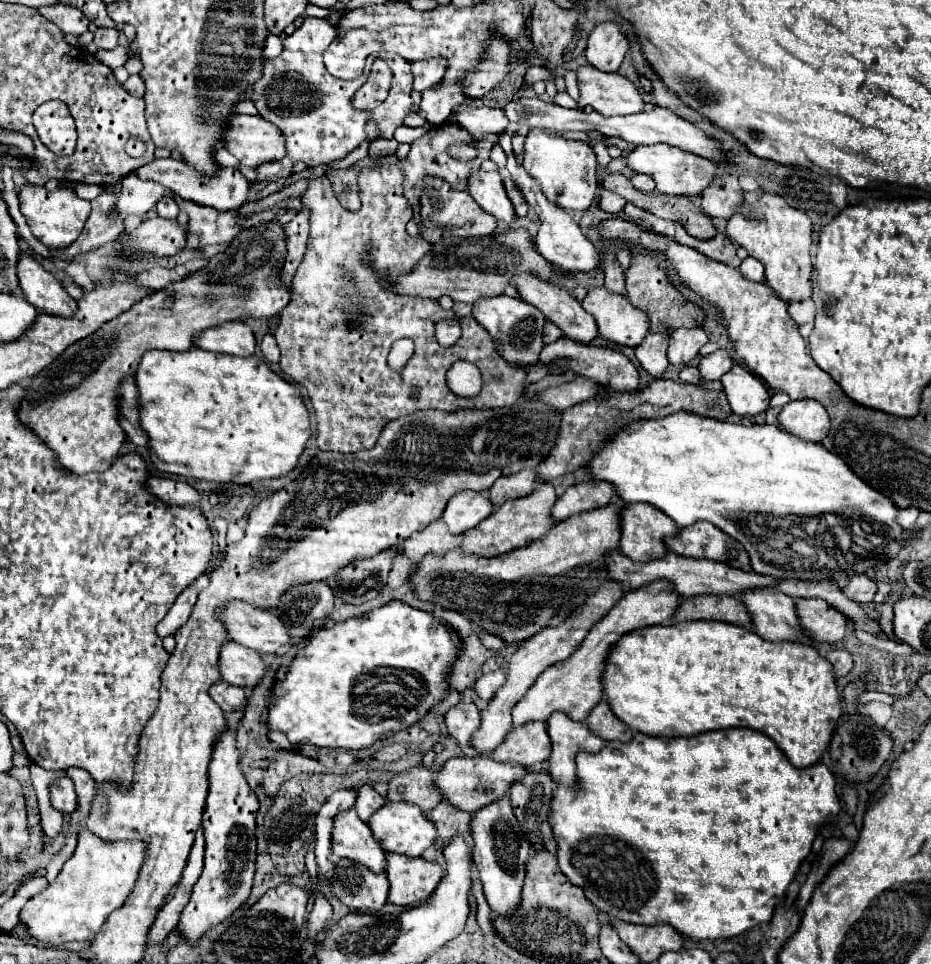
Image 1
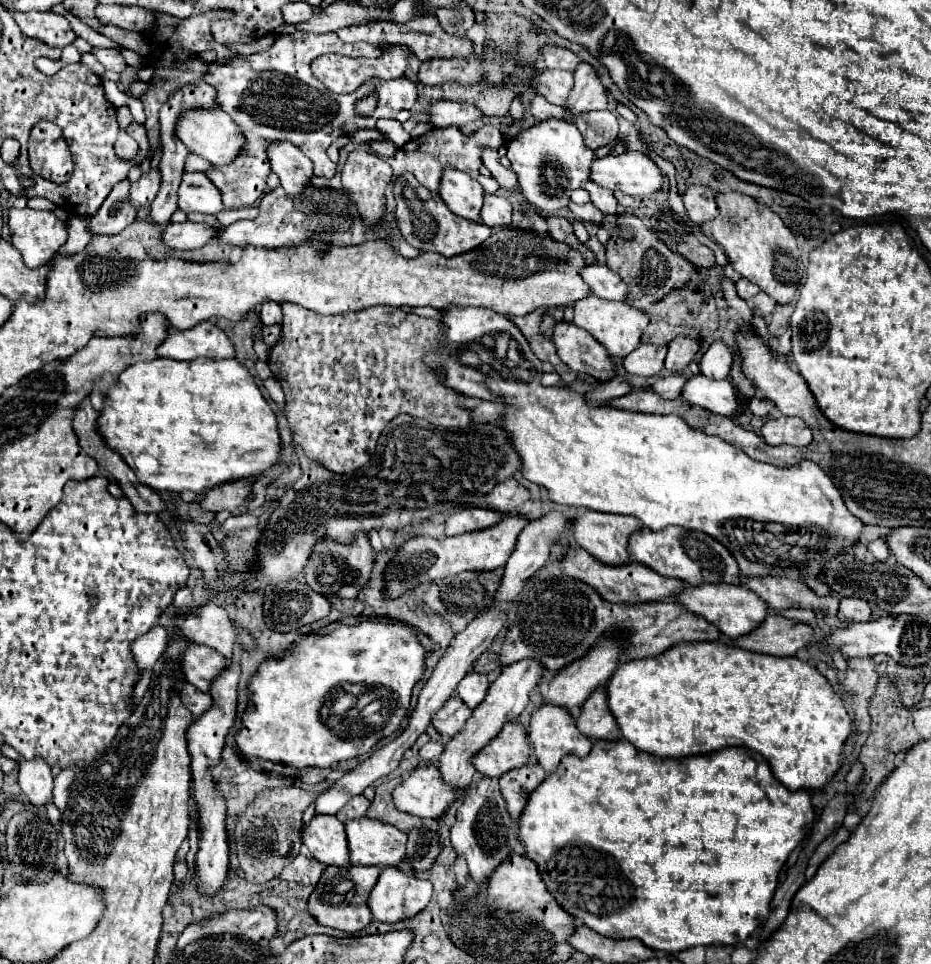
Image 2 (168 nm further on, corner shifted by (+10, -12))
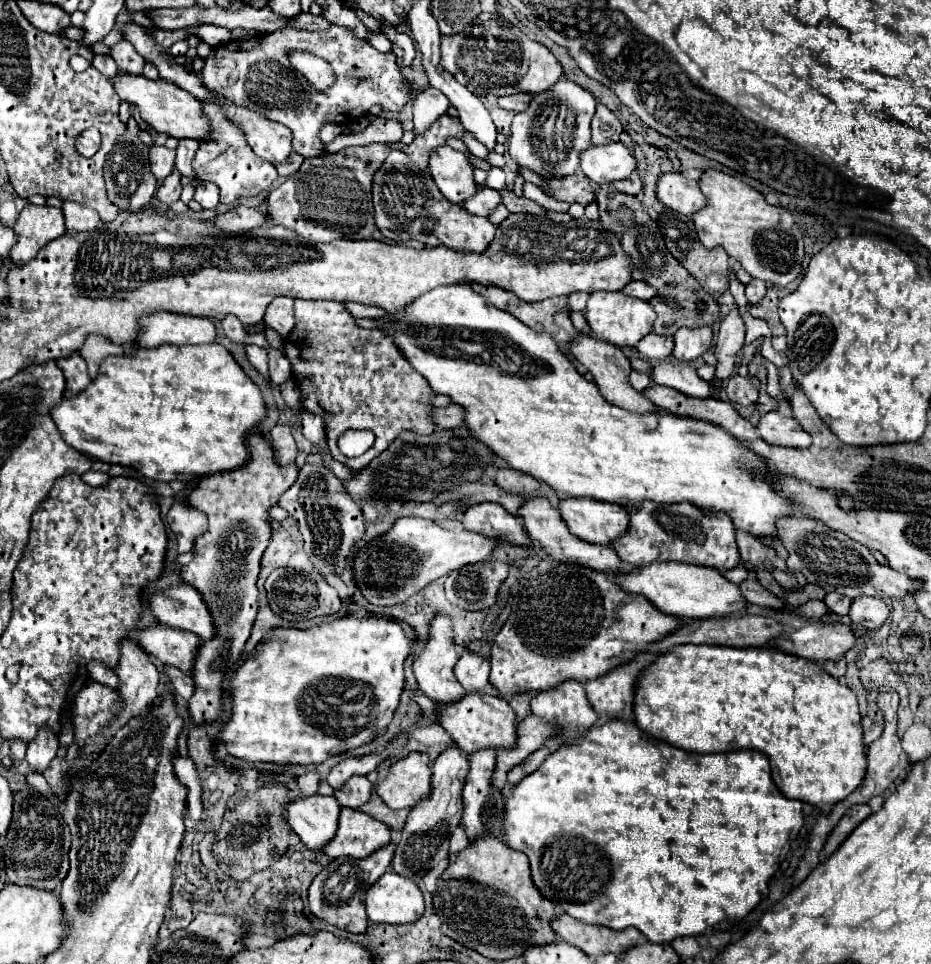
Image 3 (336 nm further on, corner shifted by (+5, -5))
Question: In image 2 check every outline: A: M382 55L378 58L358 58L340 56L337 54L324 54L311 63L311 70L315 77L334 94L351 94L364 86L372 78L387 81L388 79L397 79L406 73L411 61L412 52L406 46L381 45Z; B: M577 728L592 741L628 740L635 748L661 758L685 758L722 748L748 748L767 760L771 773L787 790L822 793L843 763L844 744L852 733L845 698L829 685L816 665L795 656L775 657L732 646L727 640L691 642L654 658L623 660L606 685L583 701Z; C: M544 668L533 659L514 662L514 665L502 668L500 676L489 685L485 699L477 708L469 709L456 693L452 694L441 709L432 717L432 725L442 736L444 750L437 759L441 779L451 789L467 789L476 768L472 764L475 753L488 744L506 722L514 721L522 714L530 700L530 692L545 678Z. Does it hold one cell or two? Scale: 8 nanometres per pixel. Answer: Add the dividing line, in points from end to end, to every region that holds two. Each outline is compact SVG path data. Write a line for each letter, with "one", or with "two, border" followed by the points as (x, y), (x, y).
A: one
B: two, border (607, 684), (606, 696), (609, 709), (624, 738)
C: two, border (472, 709), (462, 727), (444, 743)

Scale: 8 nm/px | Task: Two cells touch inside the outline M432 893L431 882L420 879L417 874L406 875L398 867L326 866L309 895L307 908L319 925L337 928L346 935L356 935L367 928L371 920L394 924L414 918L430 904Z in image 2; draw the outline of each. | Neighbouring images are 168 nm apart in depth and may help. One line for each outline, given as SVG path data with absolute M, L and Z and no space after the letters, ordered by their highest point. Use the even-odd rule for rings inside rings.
M379 866L324 867L324 872L321 874L319 882L317 882L309 895L307 908L310 916L315 918L319 925L337 928L346 935L359 934L361 930L367 928L371 923L372 914L368 910L367 900L369 893L377 883L380 872L382 872L382 867Z
M398 867L382 868L377 883L368 895L367 907L371 911L372 920L386 924L394 924L406 919L414 918L430 904L433 885L431 882L420 879L417 874L406 875Z

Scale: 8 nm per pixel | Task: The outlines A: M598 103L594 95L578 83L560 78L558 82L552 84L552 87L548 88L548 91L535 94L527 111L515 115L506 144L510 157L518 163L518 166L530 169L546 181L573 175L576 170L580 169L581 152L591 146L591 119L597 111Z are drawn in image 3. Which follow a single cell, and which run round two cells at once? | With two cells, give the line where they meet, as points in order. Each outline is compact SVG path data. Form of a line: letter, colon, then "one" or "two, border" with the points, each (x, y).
A: one

